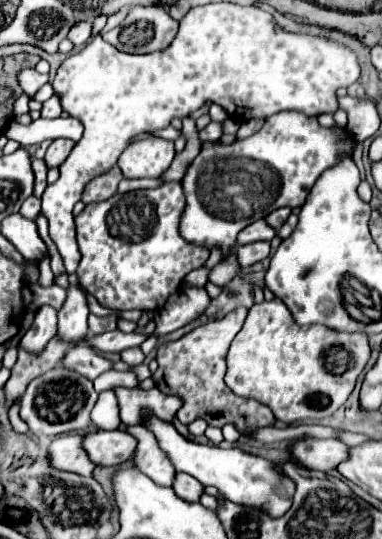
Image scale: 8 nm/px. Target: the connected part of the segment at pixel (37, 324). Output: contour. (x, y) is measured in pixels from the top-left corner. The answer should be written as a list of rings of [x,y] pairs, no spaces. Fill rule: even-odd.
[[[42,305],[36,311],[34,323],[22,337],[20,345],[28,351],[42,351],[42,347],[56,335],[56,323],[58,323],[58,311],[50,305]]]

